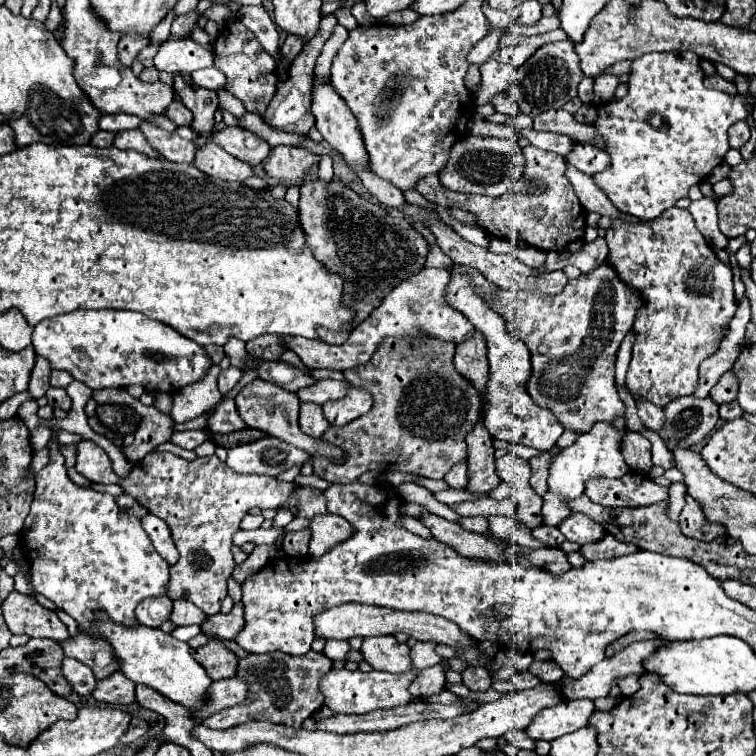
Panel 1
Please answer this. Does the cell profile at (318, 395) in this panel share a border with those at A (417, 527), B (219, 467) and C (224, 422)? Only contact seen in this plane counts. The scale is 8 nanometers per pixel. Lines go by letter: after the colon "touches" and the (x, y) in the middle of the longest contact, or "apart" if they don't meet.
A: apart
B: apart
C: apart

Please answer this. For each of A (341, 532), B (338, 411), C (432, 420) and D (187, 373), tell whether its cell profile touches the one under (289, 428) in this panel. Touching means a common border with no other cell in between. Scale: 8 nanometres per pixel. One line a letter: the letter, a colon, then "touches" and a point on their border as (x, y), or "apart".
A: apart
B: apart
C: touches (338, 448)
D: apart

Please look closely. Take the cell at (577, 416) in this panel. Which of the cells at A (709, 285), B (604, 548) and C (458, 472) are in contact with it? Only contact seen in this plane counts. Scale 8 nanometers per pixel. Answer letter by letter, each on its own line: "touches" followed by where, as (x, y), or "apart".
A: touches (629, 287)
B: apart
C: apart

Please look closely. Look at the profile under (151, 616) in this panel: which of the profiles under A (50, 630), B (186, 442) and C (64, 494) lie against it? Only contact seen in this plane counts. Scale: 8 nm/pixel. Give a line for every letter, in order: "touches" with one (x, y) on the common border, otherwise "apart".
A: apart
B: apart
C: touches (140, 601)

